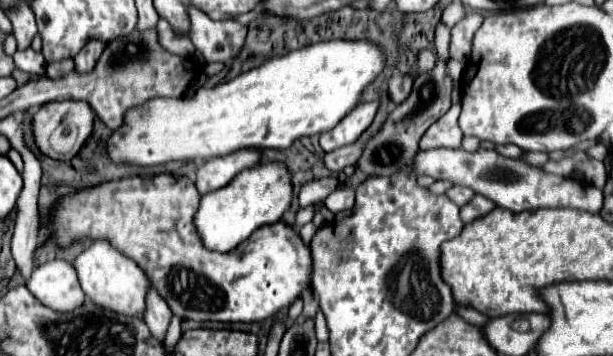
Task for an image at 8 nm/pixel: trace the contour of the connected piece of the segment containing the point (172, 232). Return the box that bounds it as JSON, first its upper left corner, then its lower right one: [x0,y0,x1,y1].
[51,173,313,323]

